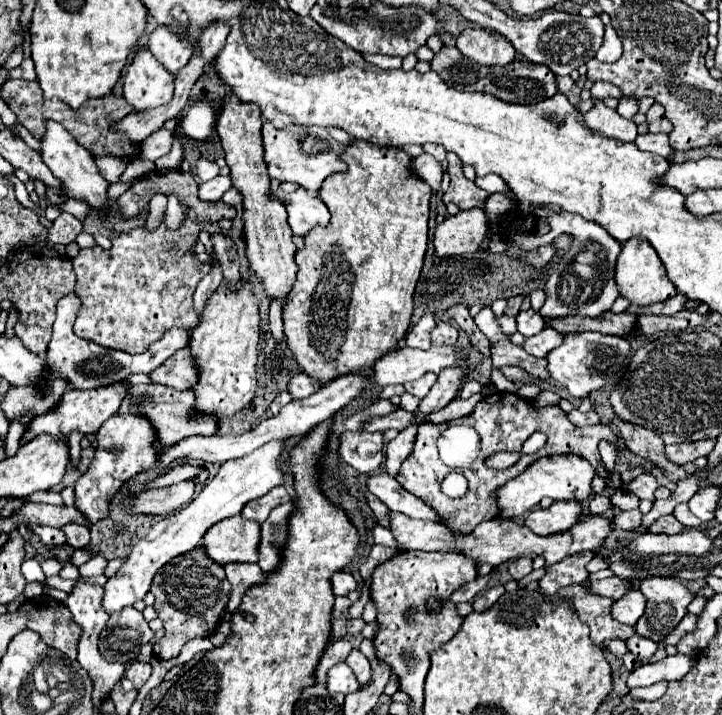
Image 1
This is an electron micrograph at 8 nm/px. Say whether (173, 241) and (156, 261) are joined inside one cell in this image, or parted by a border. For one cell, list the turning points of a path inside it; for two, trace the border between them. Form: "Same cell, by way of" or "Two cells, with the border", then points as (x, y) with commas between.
Same cell, by way of (154, 258)

